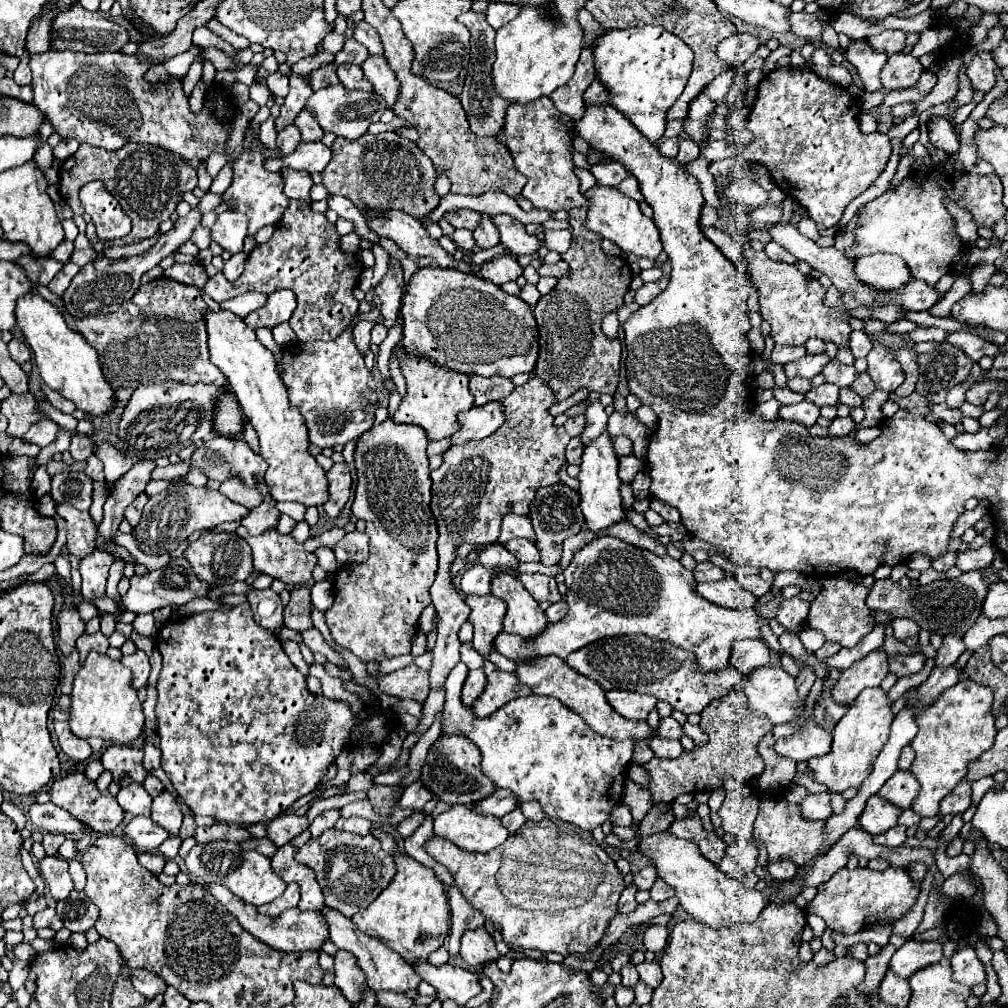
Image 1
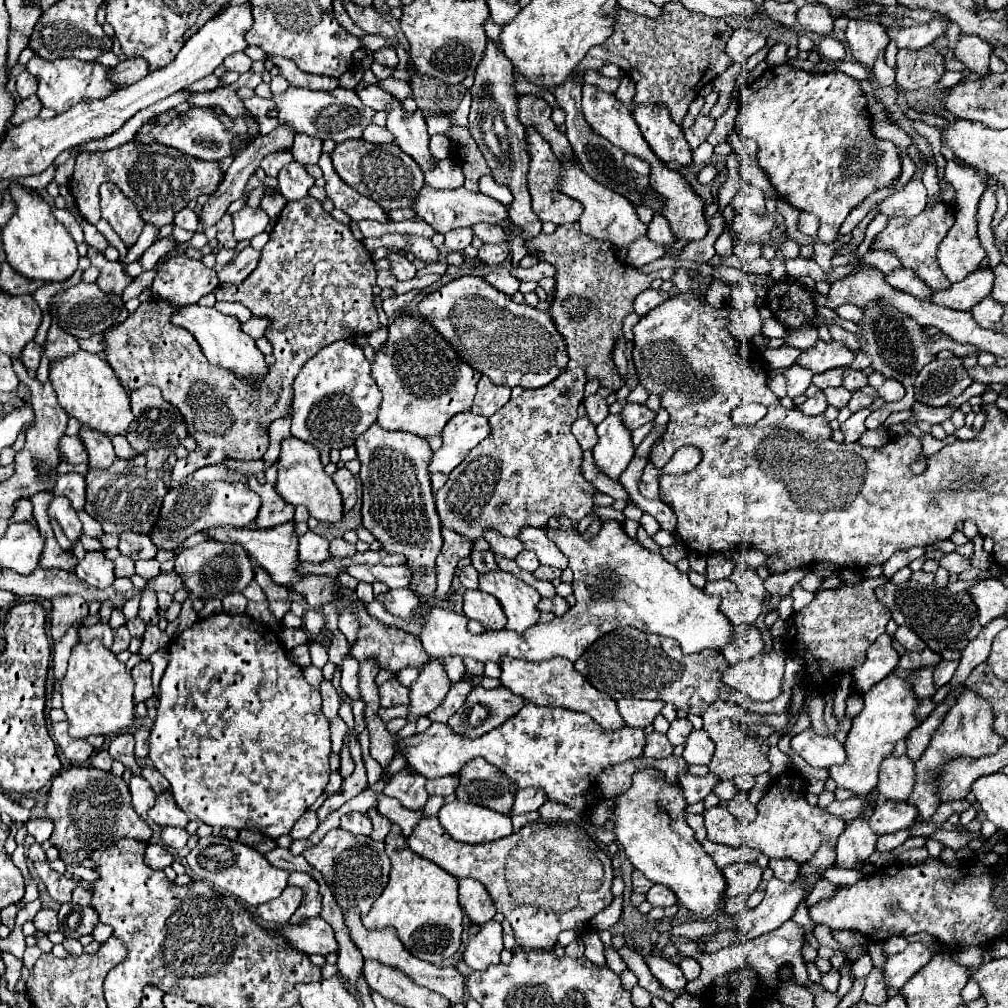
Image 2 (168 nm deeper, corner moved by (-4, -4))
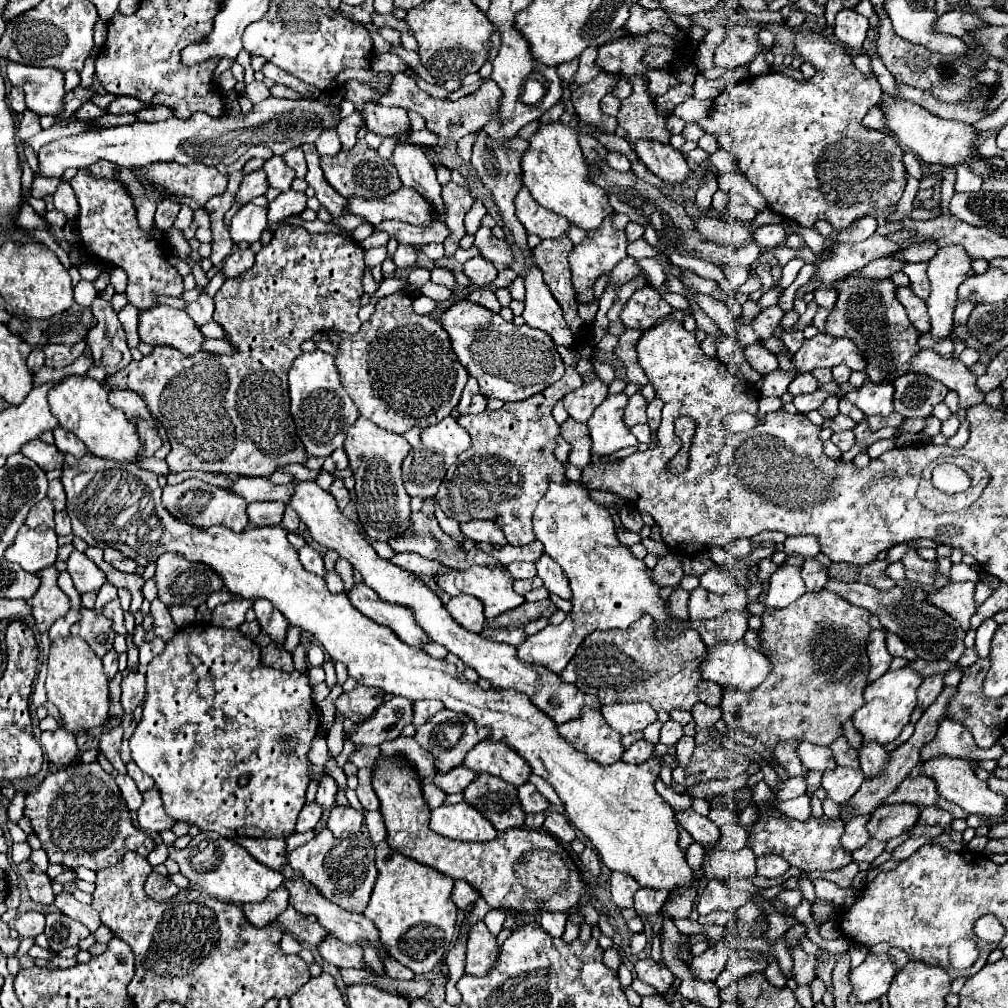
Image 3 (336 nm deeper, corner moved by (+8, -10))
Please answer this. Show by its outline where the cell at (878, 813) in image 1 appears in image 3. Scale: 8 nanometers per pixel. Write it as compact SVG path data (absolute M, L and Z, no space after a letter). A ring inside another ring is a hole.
M881 804L867 822L867 832L877 840L891 840L917 824L919 808L909 804Z

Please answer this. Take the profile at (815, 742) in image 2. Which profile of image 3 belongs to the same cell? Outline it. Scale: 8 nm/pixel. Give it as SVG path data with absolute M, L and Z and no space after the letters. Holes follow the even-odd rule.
M801 742L797 748L797 754L807 770L835 770L835 758L831 756L831 750L827 746L817 746L811 742Z

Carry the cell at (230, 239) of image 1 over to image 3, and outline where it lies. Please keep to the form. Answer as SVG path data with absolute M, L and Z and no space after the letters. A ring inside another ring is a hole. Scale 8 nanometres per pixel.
M249 202L231 218L229 234L235 244L239 242L251 244L259 240L265 226L267 226L267 208L259 208Z

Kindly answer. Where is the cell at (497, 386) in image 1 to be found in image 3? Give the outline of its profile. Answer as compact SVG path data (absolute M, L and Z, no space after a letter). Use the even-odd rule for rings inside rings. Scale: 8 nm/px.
M469 378L467 386L463 388L461 402L457 406L459 414L461 416L465 416L465 414L481 414L481 412L485 412L485 408L487 408L487 398L479 392L477 380L475 378Z

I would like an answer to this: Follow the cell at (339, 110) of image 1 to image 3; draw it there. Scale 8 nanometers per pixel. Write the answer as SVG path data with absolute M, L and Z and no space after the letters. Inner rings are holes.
M265 98L255 104L249 114L223 114L219 118L207 116L205 112L191 114L187 120L177 116L163 122L133 122L131 126L113 126L99 132L85 132L73 138L61 138L41 148L39 174L61 178L67 168L89 168L97 160L109 160L123 168L145 166L151 162L205 162L205 166L237 162L253 144L263 144L281 156L289 148L315 142L323 130L337 128L341 114L337 106L327 106L321 100L289 100L289 98Z

